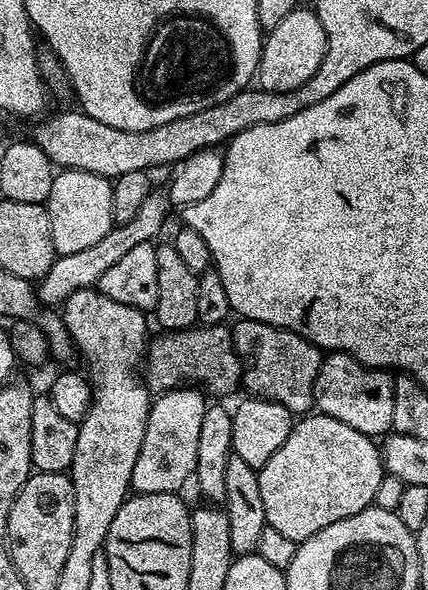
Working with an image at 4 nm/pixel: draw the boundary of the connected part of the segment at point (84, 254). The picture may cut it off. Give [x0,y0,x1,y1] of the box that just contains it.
[38,192,166,308]

